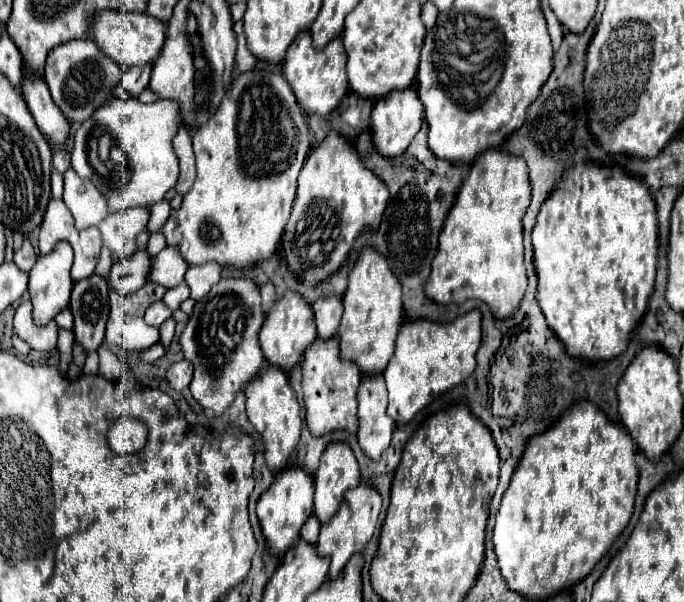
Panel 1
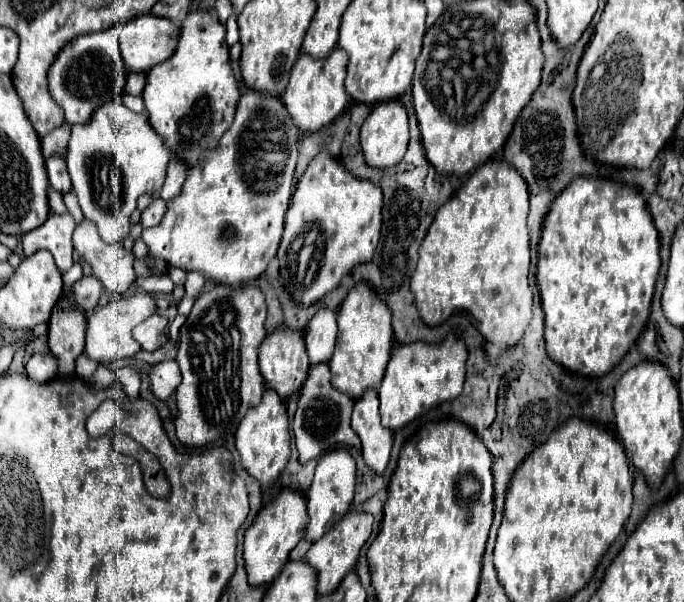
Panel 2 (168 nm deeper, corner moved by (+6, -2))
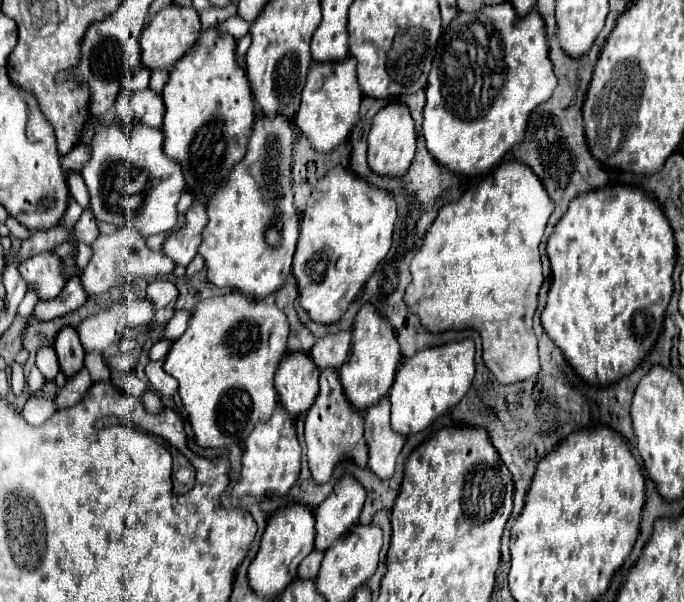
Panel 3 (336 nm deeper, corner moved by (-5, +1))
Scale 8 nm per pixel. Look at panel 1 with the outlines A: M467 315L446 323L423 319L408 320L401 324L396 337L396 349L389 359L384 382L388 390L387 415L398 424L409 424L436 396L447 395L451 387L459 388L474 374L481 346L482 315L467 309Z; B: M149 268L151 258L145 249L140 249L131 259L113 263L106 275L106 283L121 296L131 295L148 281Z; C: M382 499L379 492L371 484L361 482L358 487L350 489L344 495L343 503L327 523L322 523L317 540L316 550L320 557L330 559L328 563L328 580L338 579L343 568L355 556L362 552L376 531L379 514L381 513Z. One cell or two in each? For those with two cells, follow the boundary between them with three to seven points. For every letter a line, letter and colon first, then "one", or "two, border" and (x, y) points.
A: one
B: one
C: one

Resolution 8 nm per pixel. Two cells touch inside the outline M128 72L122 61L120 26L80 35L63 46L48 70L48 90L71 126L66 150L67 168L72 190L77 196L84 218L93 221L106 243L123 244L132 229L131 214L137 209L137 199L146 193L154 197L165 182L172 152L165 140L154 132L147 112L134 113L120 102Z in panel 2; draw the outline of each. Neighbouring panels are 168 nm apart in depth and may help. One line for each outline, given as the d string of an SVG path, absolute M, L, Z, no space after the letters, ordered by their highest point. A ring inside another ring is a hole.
M120 26L80 35L63 46L48 70L48 90L64 114L64 122L72 126L85 124L96 109L124 94L128 72L122 61Z
M119 99L101 105L85 124L71 126L66 159L72 190L78 198L84 218L97 225L99 234L106 243L123 244L130 236L131 214L137 209L137 199L146 193L157 196L165 182L171 156L171 149L167 147L165 140L154 132L147 112L134 113Z

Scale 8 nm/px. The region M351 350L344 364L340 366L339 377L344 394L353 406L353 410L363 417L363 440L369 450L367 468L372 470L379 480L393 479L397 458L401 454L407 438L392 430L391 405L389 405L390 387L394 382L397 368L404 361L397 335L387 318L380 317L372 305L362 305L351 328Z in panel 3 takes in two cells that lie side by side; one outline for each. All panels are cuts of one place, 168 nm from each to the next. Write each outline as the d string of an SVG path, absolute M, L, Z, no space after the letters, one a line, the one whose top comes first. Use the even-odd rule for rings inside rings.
M362 305L351 328L351 350L344 364L340 366L339 377L344 394L353 410L363 414L368 407L389 396L397 368L404 361L397 335L387 318L380 317L372 305Z
M388 397L381 398L377 404L368 407L362 417L363 440L369 450L367 468L381 481L393 479L397 458L407 438L397 434L390 427L391 405Z

